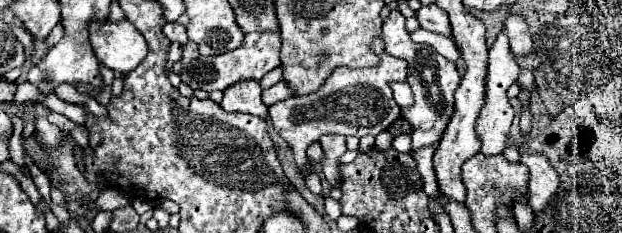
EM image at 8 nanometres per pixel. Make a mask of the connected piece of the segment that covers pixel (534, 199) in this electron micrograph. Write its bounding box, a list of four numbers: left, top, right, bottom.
[520,154,560,214]

